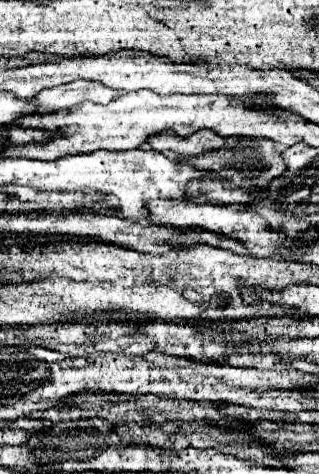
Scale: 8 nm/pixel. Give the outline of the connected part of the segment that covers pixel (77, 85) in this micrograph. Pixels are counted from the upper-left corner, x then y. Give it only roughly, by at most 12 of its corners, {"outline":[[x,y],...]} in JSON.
{"outline":[[73,81],[35,97],[41,113],[83,101],[107,105],[119,91],[97,81]]}

